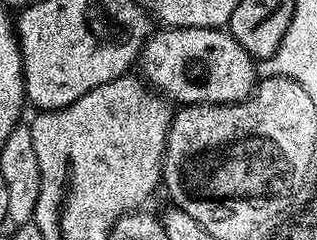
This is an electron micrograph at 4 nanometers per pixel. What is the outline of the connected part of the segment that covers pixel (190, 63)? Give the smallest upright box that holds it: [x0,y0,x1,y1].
[139,27,259,106]

